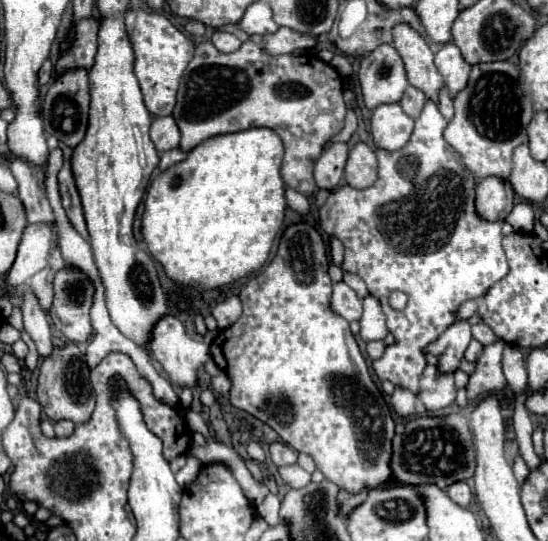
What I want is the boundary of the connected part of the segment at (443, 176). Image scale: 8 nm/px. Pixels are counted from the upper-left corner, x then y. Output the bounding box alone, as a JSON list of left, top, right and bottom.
[320,101,508,393]

